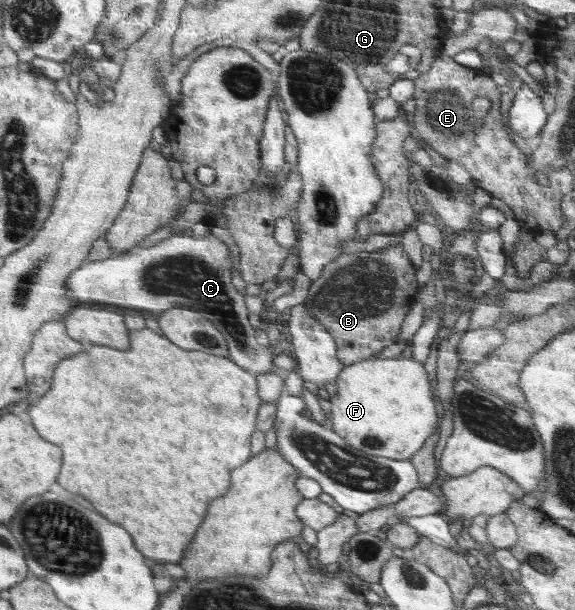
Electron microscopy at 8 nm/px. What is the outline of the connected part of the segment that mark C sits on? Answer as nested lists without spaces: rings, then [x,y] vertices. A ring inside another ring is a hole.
[[[192,231],[179,232],[176,235],[163,240],[157,241],[152,246],[136,249],[135,252],[124,251],[121,257],[101,258],[93,263],[87,262],[77,274],[73,273],[71,280],[68,282],[68,294],[81,302],[109,302],[127,308],[148,310],[159,315],[167,312],[169,309],[180,307],[189,307],[201,312],[217,330],[221,331],[228,343],[228,358],[232,358],[237,366],[244,367],[249,374],[265,374],[275,370],[273,368],[273,350],[272,346],[261,346],[255,336],[253,336],[253,328],[247,320],[247,306],[243,302],[243,296],[233,288],[231,284],[231,258],[229,258],[229,250],[225,244],[221,244],[219,240],[210,233],[203,238],[200,235],[192,234]]]

